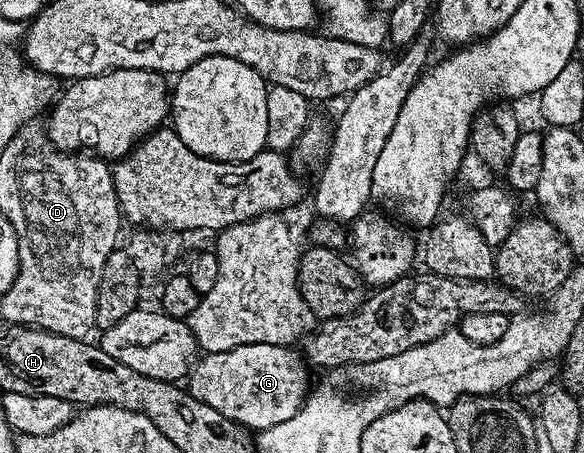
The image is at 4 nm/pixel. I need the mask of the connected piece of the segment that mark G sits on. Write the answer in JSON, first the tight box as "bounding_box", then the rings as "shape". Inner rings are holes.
{"bounding_box":[189,343,309,431],"shape":[[[269,343],[238,345],[229,351],[200,356],[191,367],[189,392],[201,399],[201,403],[209,403],[213,411],[221,411],[225,419],[236,421],[248,431],[262,431],[277,427],[277,423],[285,423],[285,419],[293,419],[293,415],[297,415],[309,392],[307,369],[308,362],[294,348]]]}

